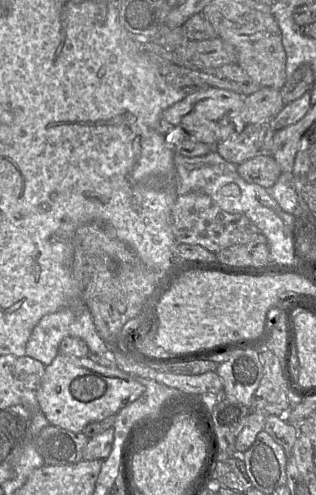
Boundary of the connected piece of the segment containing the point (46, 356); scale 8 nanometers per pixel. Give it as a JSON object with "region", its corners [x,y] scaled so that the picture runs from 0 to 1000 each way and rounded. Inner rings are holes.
{"region":[[[263,606],[234,608],[228,616],[155,632],[130,642],[104,663],[82,697],[82,717],[130,731],[136,737],[155,737],[187,713],[193,689],[215,679],[259,685],[278,699],[288,713],[351,721],[348,705],[313,679],[291,636],[266,614]]]}

